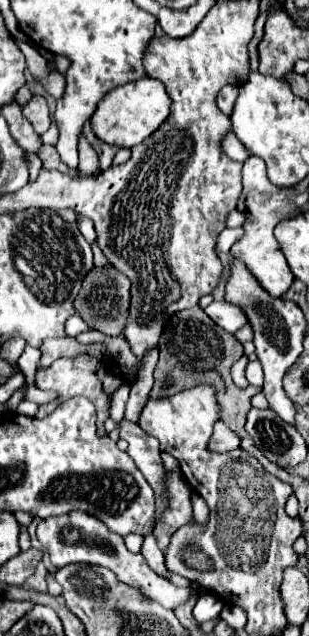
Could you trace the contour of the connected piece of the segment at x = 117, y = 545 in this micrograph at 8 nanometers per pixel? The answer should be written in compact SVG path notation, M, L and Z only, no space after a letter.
M73 512L73 514L63 514L63 516L53 516L47 518L39 524L37 528L37 538L43 544L43 550L49 552L51 564L61 568L67 566L71 562L85 562L85 564L97 564L103 568L109 568L113 574L117 574L117 578L137 590L141 590L143 596L159 602L161 606L175 610L177 606L185 604L191 598L191 588L177 588L171 582L167 582L165 578L157 576L143 560L141 554L131 554L123 542L121 536L113 534L107 530L107 526L89 516L89 514L81 514L81 512Z

